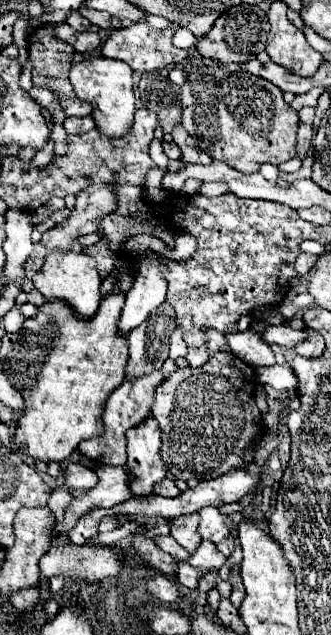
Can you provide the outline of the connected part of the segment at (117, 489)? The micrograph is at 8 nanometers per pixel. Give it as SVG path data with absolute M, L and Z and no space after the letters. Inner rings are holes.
M98 466L96 474L100 478L98 486L88 490L82 496L76 496L70 502L70 508L64 514L64 522L54 526L54 534L52 534L52 548L62 546L68 542L68 532L70 528L78 522L78 518L82 514L86 514L92 506L100 506L100 508L112 508L124 500L128 500L132 496L130 492L130 472L126 466Z

